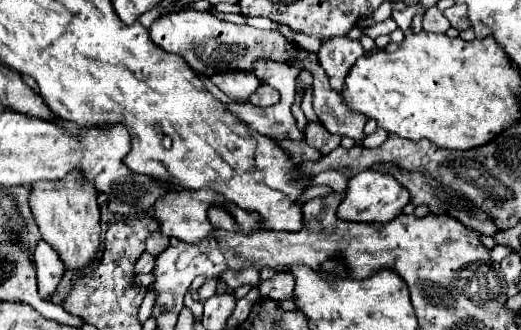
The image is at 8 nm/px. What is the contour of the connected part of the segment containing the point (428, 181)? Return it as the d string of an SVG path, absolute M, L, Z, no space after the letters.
M379 164L379 166L373 166L375 172L383 172L383 174L391 174L397 182L401 182L409 192L411 192L411 202L415 206L429 206L429 210L433 214L445 214L445 216L451 216L455 220L459 220L461 224L465 224L467 228L475 230L475 232L481 232L485 236L495 236L499 232L497 224L493 222L491 216L487 216L487 212L483 212L481 208L477 208L463 192L455 192L451 186L443 186L439 180L435 180L433 176L425 176L423 172L419 170L403 170L395 164Z

